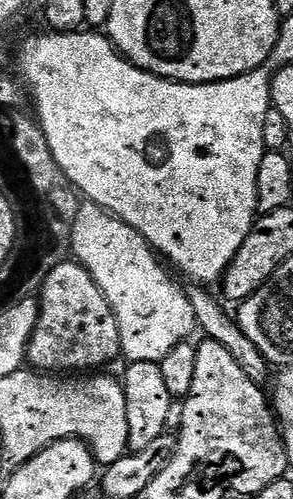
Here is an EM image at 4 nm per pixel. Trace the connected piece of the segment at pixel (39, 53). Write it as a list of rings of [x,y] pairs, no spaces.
[[[93,29],[67,31],[64,33],[44,33],[33,35],[30,39],[21,39],[19,46],[26,51],[18,61],[23,69],[22,80],[33,90],[33,103],[37,106],[35,118],[41,124],[47,137],[47,145],[51,145],[51,153],[55,153],[55,161],[59,161],[59,169],[67,173],[74,187],[88,202],[99,205],[104,211],[110,211],[119,217],[131,229],[143,236],[158,256],[164,257],[170,264],[174,263],[187,278],[193,279],[197,285],[220,284],[225,271],[233,264],[235,253],[243,245],[243,241],[251,233],[255,220],[258,218],[257,209],[257,174],[265,156],[263,141],[263,121],[265,114],[271,110],[269,84],[271,71],[268,66],[256,67],[245,75],[234,79],[224,79],[218,83],[179,83],[172,79],[162,79],[130,63],[117,52],[117,48],[104,34]]]

